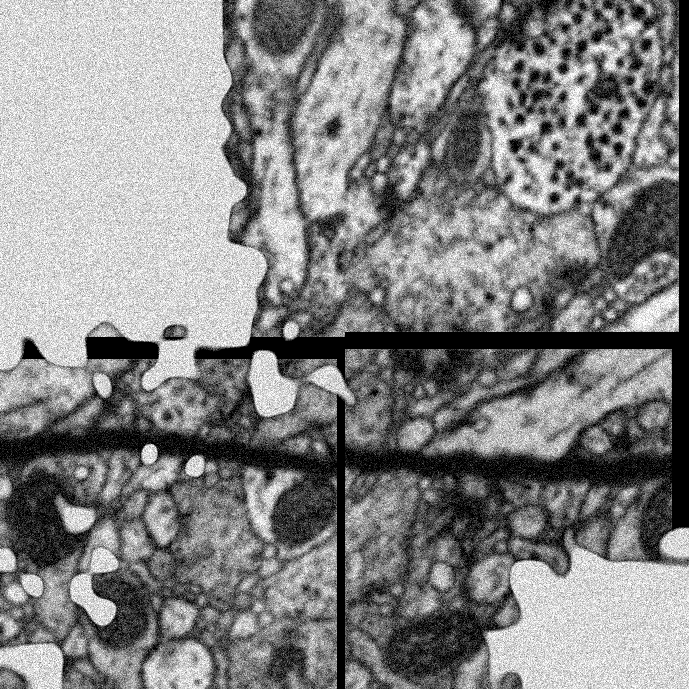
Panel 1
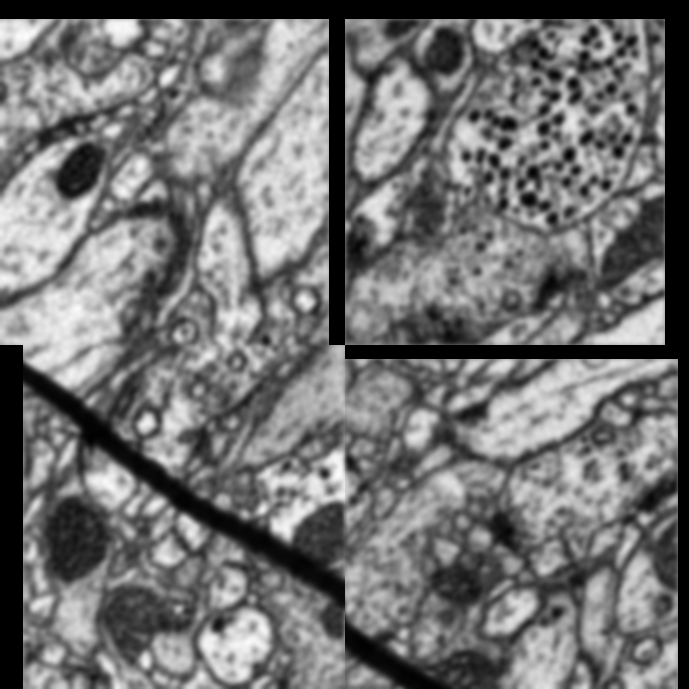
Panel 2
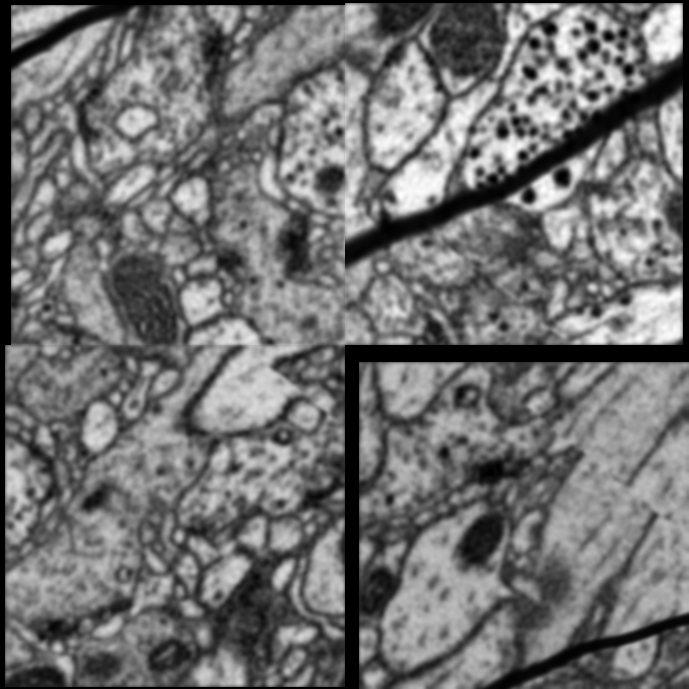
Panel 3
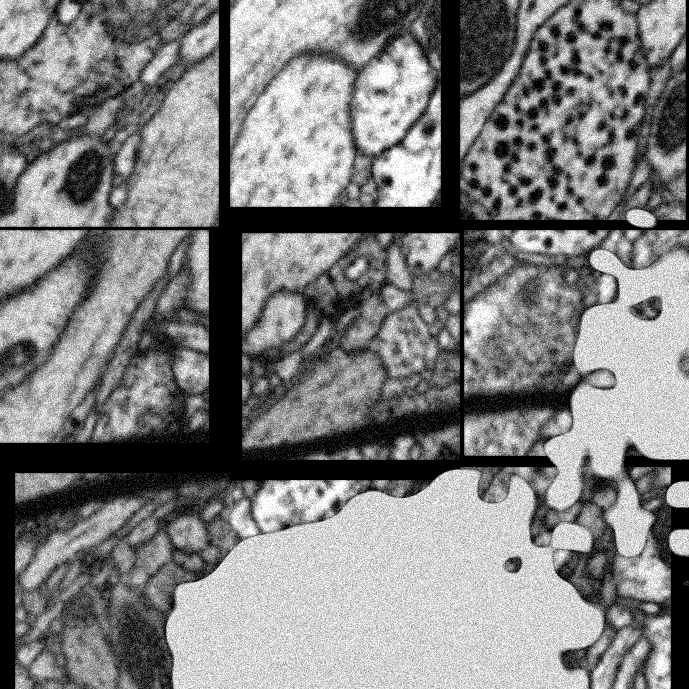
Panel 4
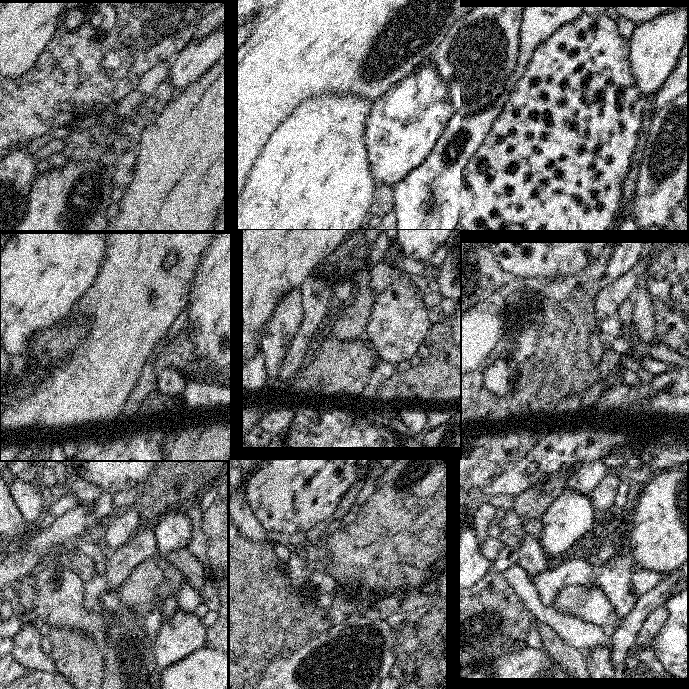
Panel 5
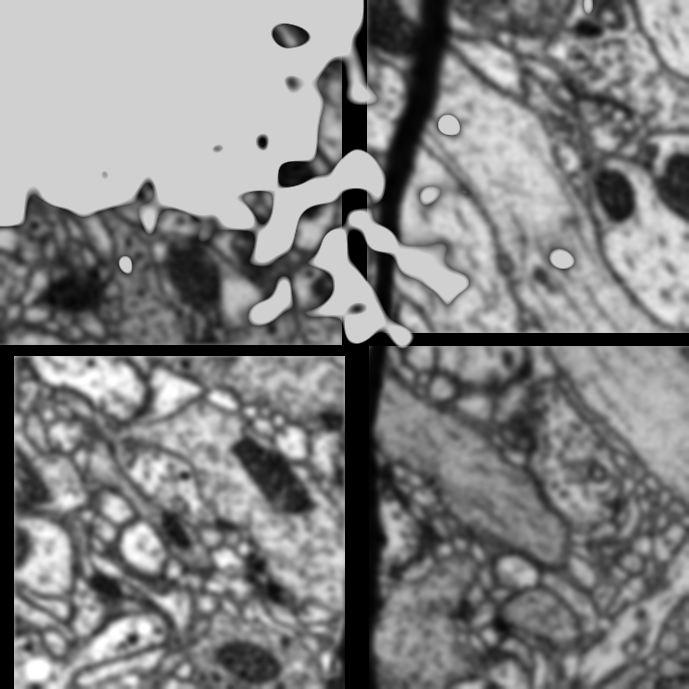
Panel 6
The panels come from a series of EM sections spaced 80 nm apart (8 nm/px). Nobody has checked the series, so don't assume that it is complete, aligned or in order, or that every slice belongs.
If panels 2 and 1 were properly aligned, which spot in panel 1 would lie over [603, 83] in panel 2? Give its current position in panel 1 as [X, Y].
[607, 68]

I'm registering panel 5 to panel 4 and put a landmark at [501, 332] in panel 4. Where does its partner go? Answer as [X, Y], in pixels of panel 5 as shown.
[497, 346]

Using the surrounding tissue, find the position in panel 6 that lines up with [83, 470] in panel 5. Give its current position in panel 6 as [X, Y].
[611, 512]

